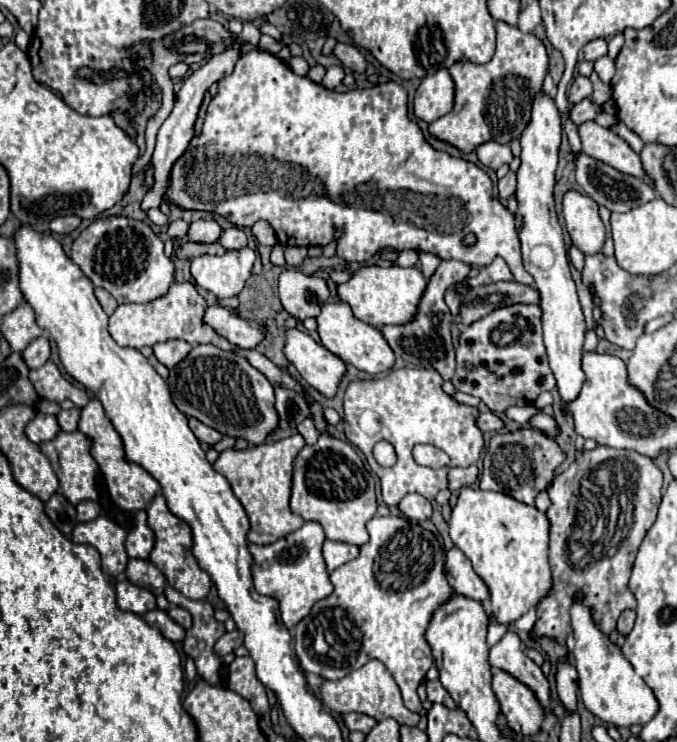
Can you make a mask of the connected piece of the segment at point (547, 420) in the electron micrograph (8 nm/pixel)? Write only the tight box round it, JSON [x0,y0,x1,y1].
[530,414,560,436]

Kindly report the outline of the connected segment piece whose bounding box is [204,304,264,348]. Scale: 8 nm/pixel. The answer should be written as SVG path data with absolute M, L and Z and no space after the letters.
M208 304L204 324L210 326L218 336L226 338L236 348L252 348L264 338L260 326L250 324L248 320L230 312L228 308L222 308L220 304Z

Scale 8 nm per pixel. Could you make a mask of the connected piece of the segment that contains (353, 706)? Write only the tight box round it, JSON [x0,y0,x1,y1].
[320,660,420,726]

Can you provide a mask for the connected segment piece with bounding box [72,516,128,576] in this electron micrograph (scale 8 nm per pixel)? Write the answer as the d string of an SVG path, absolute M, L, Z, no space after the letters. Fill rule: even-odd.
M98 516L96 520L76 524L72 532L72 540L78 544L90 544L100 552L102 558L102 570L108 576L118 576L124 572L128 554L124 548L126 532L116 522Z

